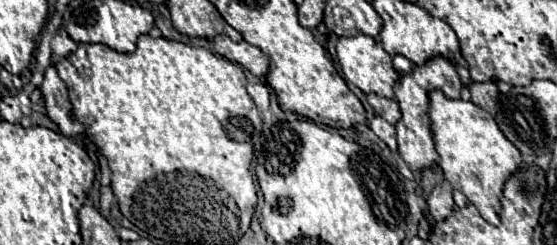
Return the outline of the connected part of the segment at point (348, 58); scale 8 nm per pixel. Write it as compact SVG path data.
M358 35L358 37L340 37L338 45L336 45L336 53L338 53L338 63L342 67L344 79L348 83L354 83L360 91L364 93L376 93L378 97L394 97L394 83L398 81L398 71L392 65L392 57L384 51L384 47L380 43L376 43L376 39L372 39L370 35Z

